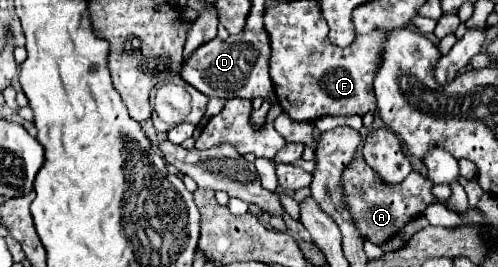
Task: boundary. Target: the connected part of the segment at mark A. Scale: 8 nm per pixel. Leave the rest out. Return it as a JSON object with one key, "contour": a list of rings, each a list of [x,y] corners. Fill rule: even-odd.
{"contour":[[[355,157],[343,171],[343,201],[347,203],[363,241],[371,241],[375,245],[391,241],[409,221],[423,217],[431,203],[445,203],[431,193],[431,187],[433,183],[419,171],[411,171],[401,183],[389,185],[365,163],[363,157]]]}

